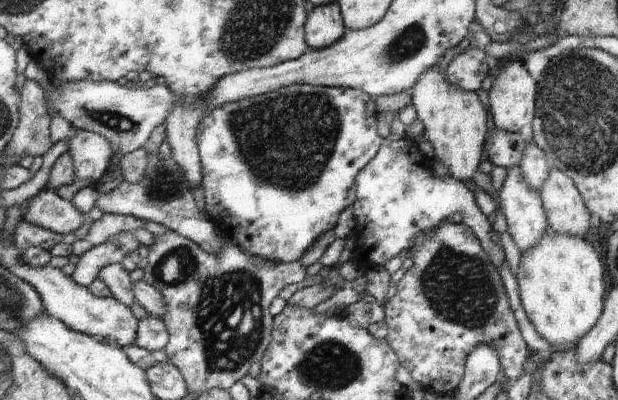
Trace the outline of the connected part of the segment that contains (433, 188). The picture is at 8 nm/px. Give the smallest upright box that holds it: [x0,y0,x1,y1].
[352,137,560,358]

